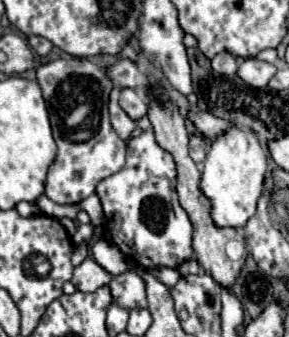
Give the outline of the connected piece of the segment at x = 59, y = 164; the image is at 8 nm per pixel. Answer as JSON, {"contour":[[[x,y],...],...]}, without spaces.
{"contour":[[[57,59],[37,69],[37,81],[49,109],[57,157],[49,167],[45,195],[59,205],[73,205],[95,193],[95,187],[105,177],[117,173],[125,165],[127,145],[117,137],[109,123],[107,101],[113,83],[105,71],[89,59]]]}

